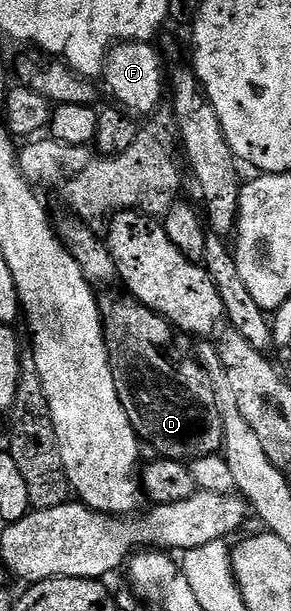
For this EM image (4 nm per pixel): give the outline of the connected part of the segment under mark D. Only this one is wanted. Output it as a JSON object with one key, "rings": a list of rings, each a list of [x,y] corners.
{"rings":[[[108,289],[99,294],[100,318],[104,320],[104,338],[108,340],[108,356],[117,376],[118,395],[137,437],[141,442],[148,444],[149,441],[160,452],[157,454],[161,458],[170,461],[191,463],[200,457],[219,454],[224,447],[224,424],[211,379],[194,358],[179,357],[171,349],[174,329],[166,318],[148,309],[129,292],[114,290]]]}

